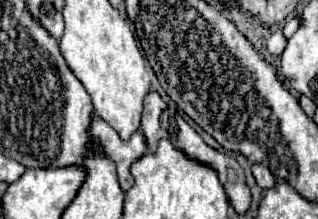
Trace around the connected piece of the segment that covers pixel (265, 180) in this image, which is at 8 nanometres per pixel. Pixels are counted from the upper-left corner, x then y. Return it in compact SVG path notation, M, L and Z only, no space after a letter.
M252 164L252 174L254 174L260 188L272 188L276 184L276 178L268 170L268 166L264 166L264 164Z

